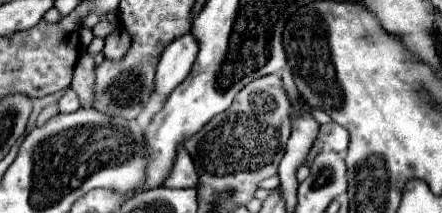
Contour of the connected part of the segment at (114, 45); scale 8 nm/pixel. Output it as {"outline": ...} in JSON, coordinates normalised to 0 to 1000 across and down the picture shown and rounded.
{"outline":[[[265,141],[260,160],[251,160],[251,169],[238,178],[233,254],[238,254],[238,272],[269,282],[292,235],[292,216],[296,216],[296,169],[283,160],[283,141]]]}

